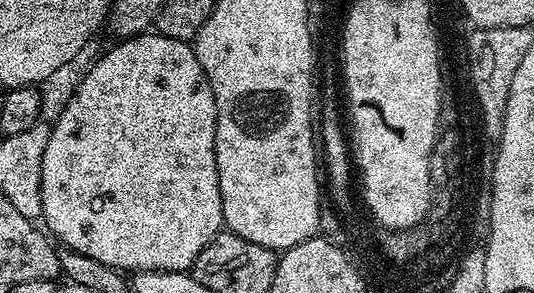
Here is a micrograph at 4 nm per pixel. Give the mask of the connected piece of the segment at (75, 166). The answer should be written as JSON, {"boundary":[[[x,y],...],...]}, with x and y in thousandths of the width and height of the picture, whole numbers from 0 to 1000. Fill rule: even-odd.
{"boundary":[[[277,106],[262,113],[249,126],[225,137],[223,154],[215,154],[163,253],[155,263],[155,280],[140,304],[140,321],[125,345],[125,362],[110,386],[110,403],[99,413],[96,427],[96,457],[92,461],[92,488],[84,495],[84,543],[77,543],[77,693],[81,696],[79,765],[84,771],[86,792],[112,840],[137,850],[152,863],[167,884],[182,884],[182,898],[197,898],[197,911],[206,918],[221,918],[225,925],[331,925],[341,932],[356,922],[363,908],[369,870],[376,870],[382,850],[397,816],[410,799],[419,778],[418,761],[418,696],[414,693],[414,638],[410,635],[410,601],[406,597],[406,529],[403,526],[403,464],[406,461],[406,352],[399,338],[399,297],[391,283],[391,270],[384,256],[384,242],[376,229],[376,215],[369,215],[369,188],[363,164],[348,140],[333,140],[322,126],[309,123],[307,113],[296,106]]]}

